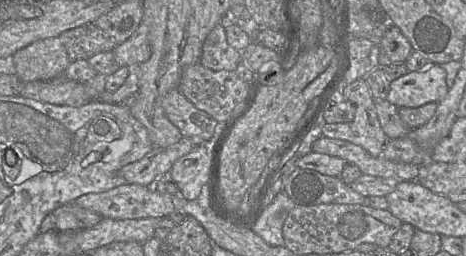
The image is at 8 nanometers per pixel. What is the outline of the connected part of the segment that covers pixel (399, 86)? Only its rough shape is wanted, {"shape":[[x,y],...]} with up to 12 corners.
{"shape":[[432,63],[391,81],[386,100],[397,107],[438,103],[446,71]]}

